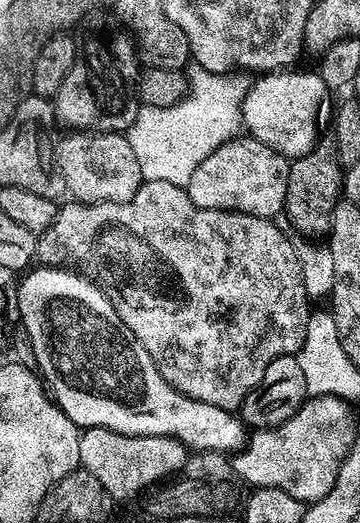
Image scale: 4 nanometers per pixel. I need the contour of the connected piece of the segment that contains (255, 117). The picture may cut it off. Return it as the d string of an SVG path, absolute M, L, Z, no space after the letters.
M270 71L250 89L242 101L241 124L246 124L249 136L272 147L287 159L304 156L315 145L320 135L318 112L328 90L321 72L294 73L296 71Z

